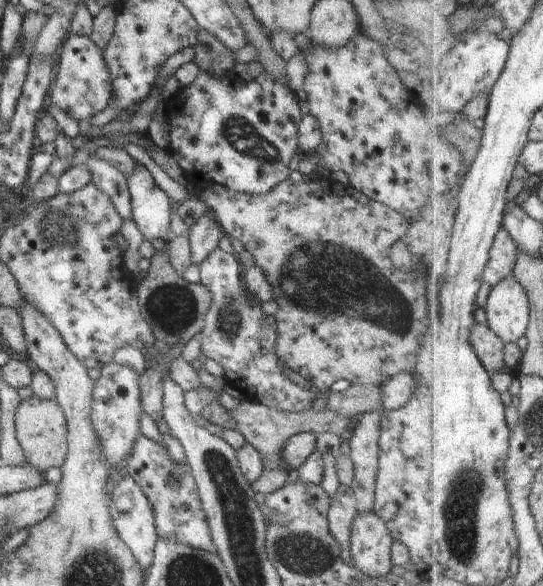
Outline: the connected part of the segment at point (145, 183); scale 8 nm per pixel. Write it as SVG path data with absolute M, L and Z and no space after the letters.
M138 163L132 175L125 176L131 203L131 218L146 241L171 239L170 197L154 182L150 172Z

